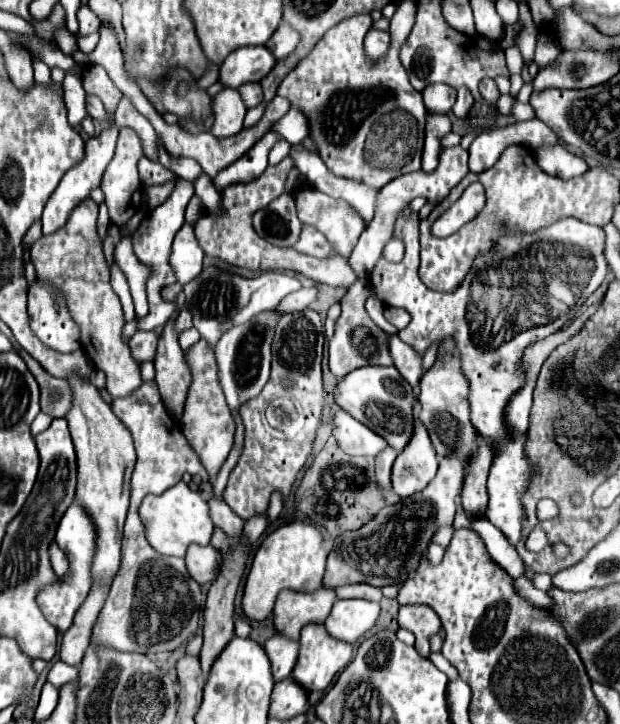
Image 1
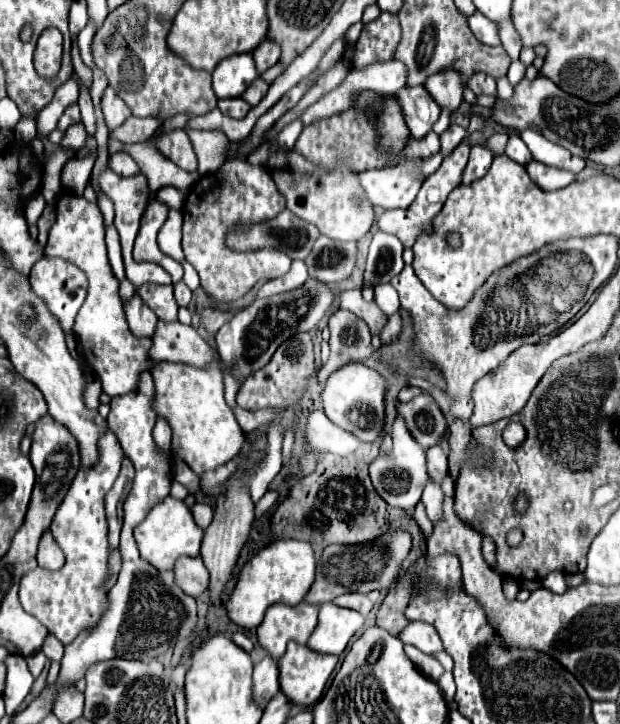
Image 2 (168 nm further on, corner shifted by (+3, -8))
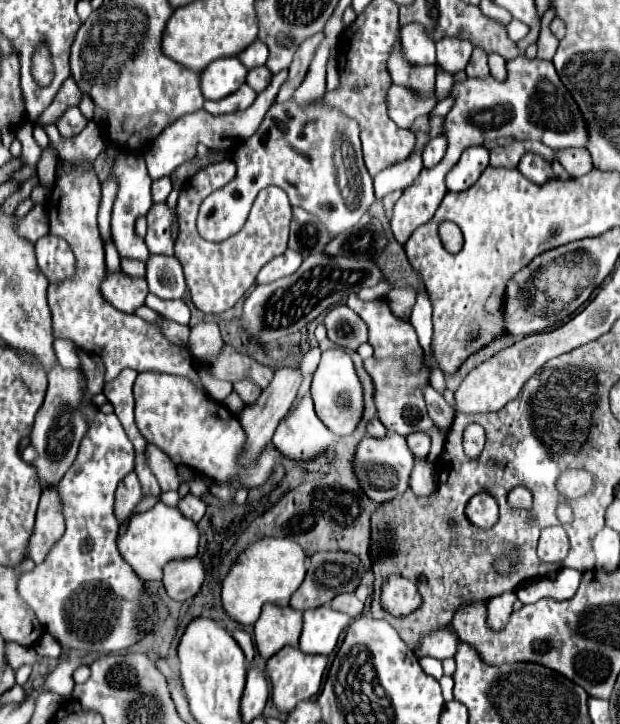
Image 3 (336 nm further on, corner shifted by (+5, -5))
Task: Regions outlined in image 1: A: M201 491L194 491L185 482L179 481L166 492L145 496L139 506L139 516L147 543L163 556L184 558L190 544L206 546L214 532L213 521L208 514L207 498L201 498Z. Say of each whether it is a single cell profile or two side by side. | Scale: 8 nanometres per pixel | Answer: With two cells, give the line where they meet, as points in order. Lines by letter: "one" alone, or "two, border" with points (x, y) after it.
A: one

